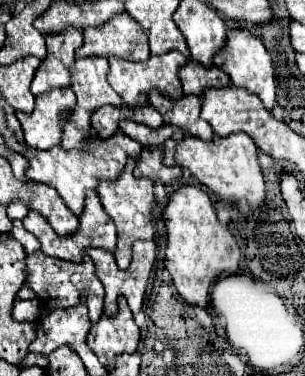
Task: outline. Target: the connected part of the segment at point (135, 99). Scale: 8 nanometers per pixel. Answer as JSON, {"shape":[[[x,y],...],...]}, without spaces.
{"shape":[[[170,51],[170,53],[164,53],[160,57],[156,55],[150,55],[148,61],[144,63],[132,63],[132,61],[126,61],[126,59],[110,59],[110,71],[108,71],[108,83],[112,85],[112,89],[122,97],[122,101],[128,105],[128,107],[140,107],[140,105],[146,105],[148,103],[148,93],[152,89],[158,89],[166,99],[182,99],[182,83],[180,83],[180,77],[178,77],[178,71],[180,67],[184,67],[188,63],[188,57],[184,57],[182,53],[178,51]]]}

